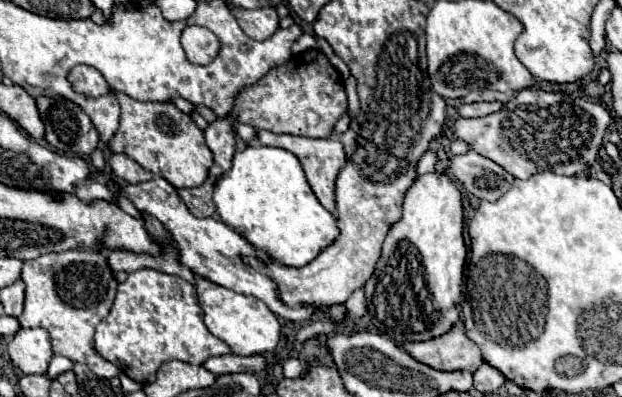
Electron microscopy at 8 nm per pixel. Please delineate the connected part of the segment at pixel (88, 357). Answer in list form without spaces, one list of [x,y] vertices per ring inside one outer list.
[[[68,250],[26,260],[22,280],[26,282],[24,312],[18,318],[22,328],[48,330],[54,354],[86,364],[100,378],[120,376],[120,368],[104,360],[94,348],[94,328],[110,312],[118,288],[118,280],[110,270],[104,252]]]

